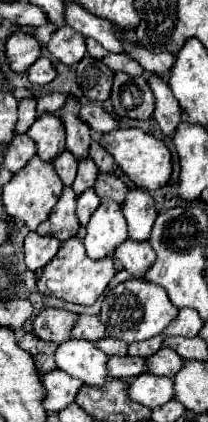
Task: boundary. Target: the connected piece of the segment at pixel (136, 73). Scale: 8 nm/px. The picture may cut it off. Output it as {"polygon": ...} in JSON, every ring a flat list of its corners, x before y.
{"polygon":[[86,39,86,47,90,57,102,61,116,73,110,95,114,113,118,117,130,117,130,119,152,119,154,95,148,85,148,79,142,75,144,69,132,57,124,53,110,53,94,39]]}

